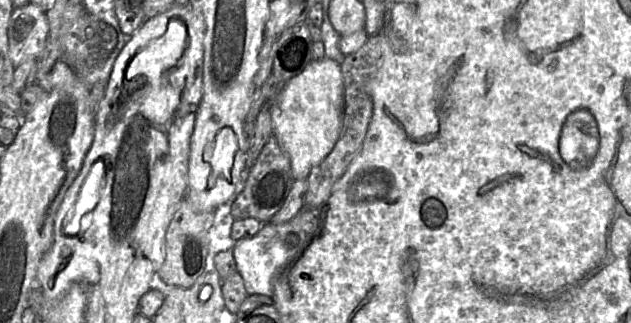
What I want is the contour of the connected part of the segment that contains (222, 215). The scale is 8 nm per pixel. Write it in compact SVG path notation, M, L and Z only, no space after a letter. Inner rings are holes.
M225 204L214 212L214 224L209 232L209 252L206 258L205 273L215 272L215 257L223 251L232 250L235 241L231 238L231 227L235 218L231 206Z

